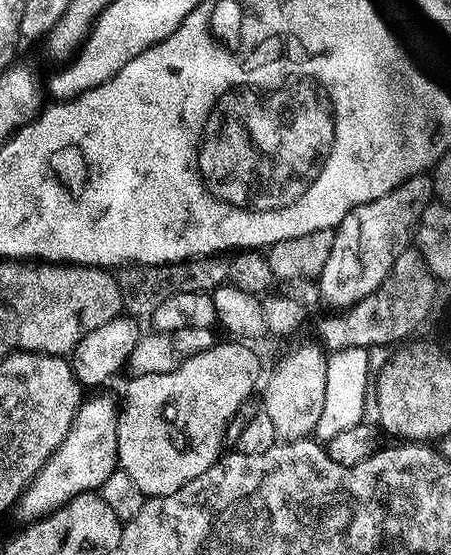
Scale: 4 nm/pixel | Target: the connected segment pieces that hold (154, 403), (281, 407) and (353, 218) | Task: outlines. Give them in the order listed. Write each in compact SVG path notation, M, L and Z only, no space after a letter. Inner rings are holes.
M244 342L228 343L232 344L217 343L215 347L182 362L182 366L166 374L131 377L116 422L116 458L119 467L130 474L130 478L134 478L138 490L142 490L145 497L165 496L174 494L174 490L182 490L186 482L198 478L198 474L206 474L206 470L210 470L210 466L220 459L225 447L226 426L249 399L248 395L260 376L260 360L252 349L255 347Z
M319 347L316 348L300 348L297 352L290 353L273 370L272 377L264 388L262 411L270 418L270 422L274 422L274 430L281 441L302 440L315 431L326 390L328 365L325 353Z
M431 175L415 176L402 186L390 190L390 194L382 194L382 198L374 198L374 202L366 202L346 214L342 222L334 229L334 246L330 246L330 258L326 258L326 266L322 266L322 274L318 277L321 301L333 304L336 310L343 310L357 304L362 298L369 296L390 274L397 256L405 255L404 248L413 239L414 233L421 223L420 215L428 203L433 203Z

